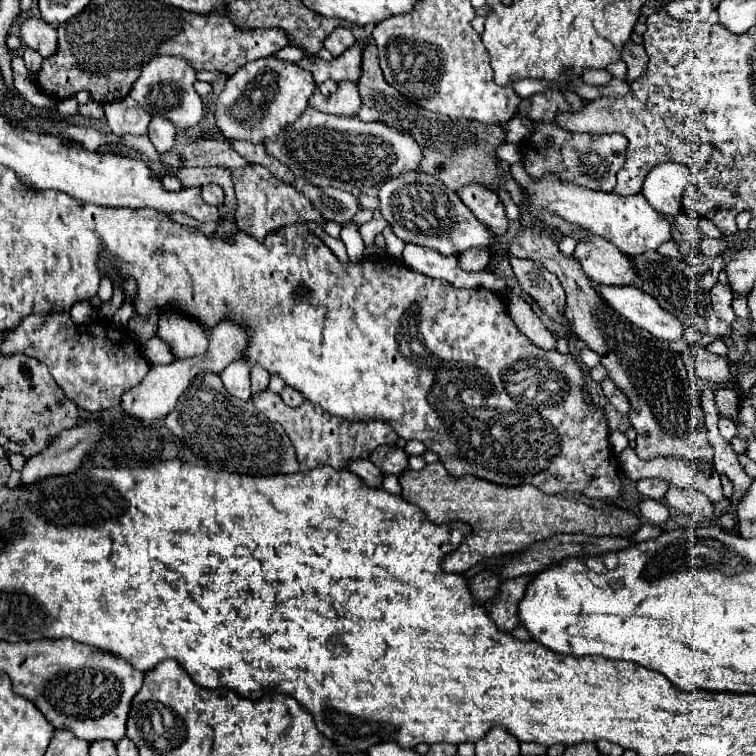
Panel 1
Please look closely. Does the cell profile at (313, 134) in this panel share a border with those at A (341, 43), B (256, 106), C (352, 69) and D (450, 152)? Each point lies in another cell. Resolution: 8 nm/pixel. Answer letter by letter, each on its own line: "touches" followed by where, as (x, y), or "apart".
A: apart
B: touches (285, 127)
C: apart
D: touches (397, 129)

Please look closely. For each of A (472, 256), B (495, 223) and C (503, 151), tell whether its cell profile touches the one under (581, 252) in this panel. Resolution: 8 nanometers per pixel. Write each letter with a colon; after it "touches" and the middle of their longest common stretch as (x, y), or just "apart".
A: apart
B: apart
C: apart

